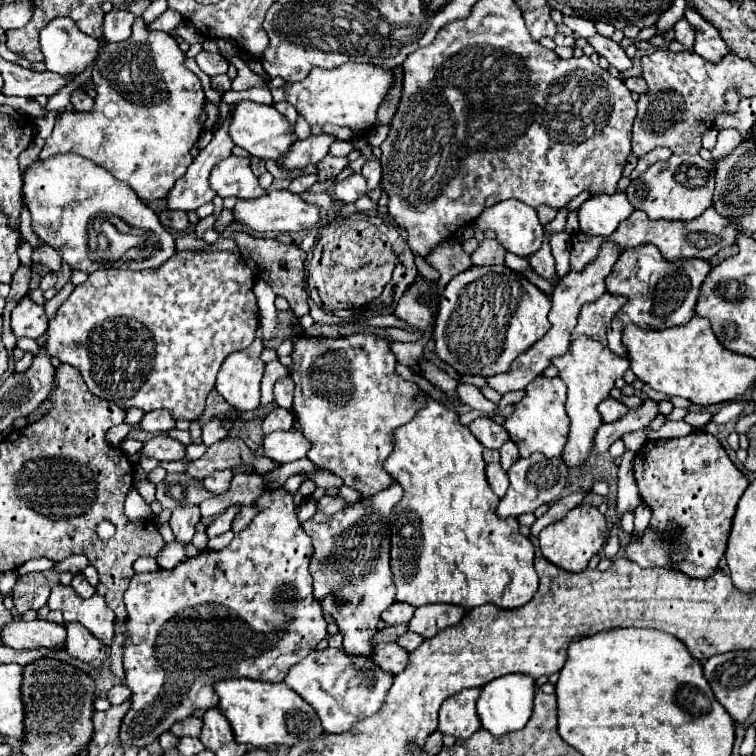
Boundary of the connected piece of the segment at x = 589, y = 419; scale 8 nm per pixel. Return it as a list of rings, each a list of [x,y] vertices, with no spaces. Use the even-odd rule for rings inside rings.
[[[602,294],[596,302],[586,304],[578,314],[578,324],[572,332],[572,342],[568,352],[552,360],[552,364],[560,370],[560,378],[568,386],[566,412],[570,418],[570,438],[562,452],[562,458],[568,464],[568,468],[582,466],[582,460],[588,456],[594,444],[594,434],[598,426],[602,424],[600,414],[596,412],[596,406],[610,394],[610,390],[614,388],[614,382],[622,378],[622,374],[630,368],[630,362],[626,358],[612,354],[606,344],[606,326],[624,304],[626,304],[626,298],[612,296],[612,294]]]

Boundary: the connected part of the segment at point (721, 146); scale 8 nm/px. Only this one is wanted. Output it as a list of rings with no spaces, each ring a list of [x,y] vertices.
[[[734,128],[720,130],[718,142],[716,142],[716,146],[710,150],[710,152],[712,152],[712,164],[716,164],[720,158],[724,158],[724,154],[730,154],[736,146],[740,146],[742,140],[744,140],[742,134],[738,134],[738,130],[734,130]]]

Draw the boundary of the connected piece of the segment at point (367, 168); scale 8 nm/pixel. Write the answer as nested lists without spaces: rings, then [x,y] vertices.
[[[370,160],[362,166],[362,172],[360,172],[366,182],[368,182],[368,190],[374,190],[380,186],[380,178],[382,178],[382,170],[380,170],[380,162],[378,160]]]

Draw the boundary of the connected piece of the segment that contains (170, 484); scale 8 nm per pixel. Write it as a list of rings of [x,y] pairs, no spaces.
[[[166,474],[166,478],[156,486],[156,500],[162,504],[162,508],[170,510],[186,504],[198,506],[214,496],[216,494],[204,490],[200,480],[190,478],[188,474]]]

